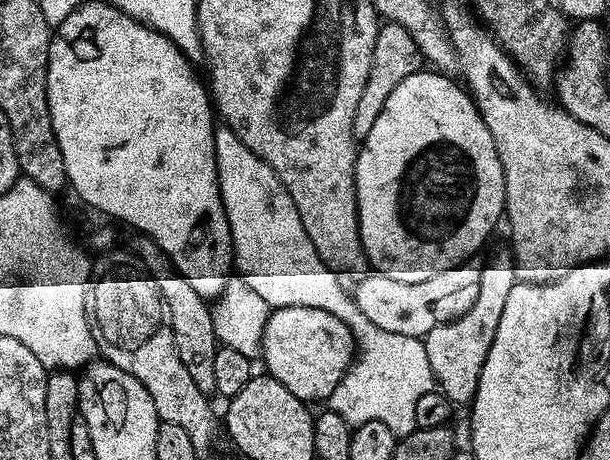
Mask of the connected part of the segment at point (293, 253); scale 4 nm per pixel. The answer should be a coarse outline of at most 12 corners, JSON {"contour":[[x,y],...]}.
{"contour":[[221,125],[234,266],[271,308],[332,312],[356,357],[328,409],[418,429],[421,338],[378,328],[320,260],[276,172]]}

